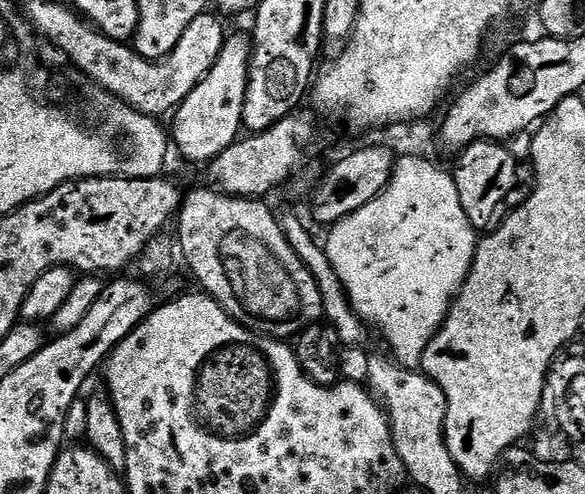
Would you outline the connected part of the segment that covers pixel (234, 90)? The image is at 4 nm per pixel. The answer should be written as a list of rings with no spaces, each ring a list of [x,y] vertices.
[[[227,36],[224,47],[220,51],[220,55],[216,59],[216,63],[212,67],[212,71],[208,71],[205,79],[198,84],[192,91],[192,95],[188,95],[188,99],[184,99],[178,106],[174,117],[174,133],[172,129],[172,141],[178,144],[178,149],[190,161],[203,161],[209,163],[214,158],[219,157],[229,145],[239,140],[240,132],[243,128],[242,112],[244,111],[244,99],[248,91],[248,83],[250,82],[250,55],[252,52],[252,41],[249,36],[234,37]]]

